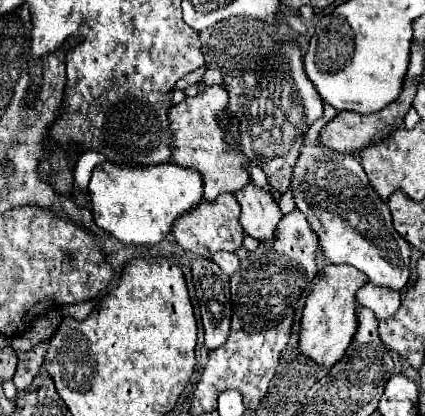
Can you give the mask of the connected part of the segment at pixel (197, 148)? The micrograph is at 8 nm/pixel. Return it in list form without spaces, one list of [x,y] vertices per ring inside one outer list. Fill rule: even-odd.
[[[209,86],[195,98],[187,98],[181,104],[169,108],[169,132],[171,132],[171,162],[183,168],[197,170],[203,176],[203,198],[213,202],[223,192],[237,192],[249,182],[245,164],[249,162],[241,152],[225,144],[225,132],[217,124],[219,112],[227,106],[227,92],[221,86]]]

